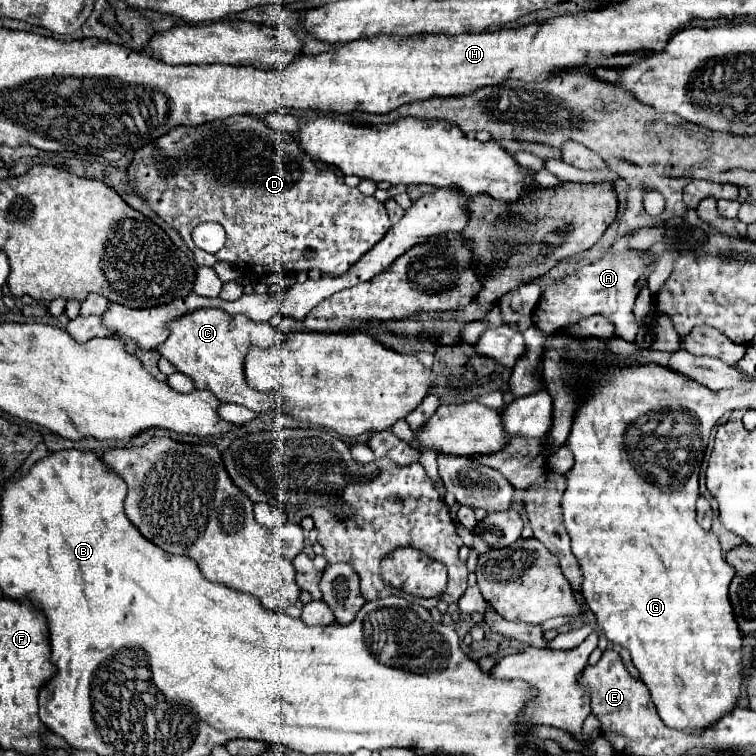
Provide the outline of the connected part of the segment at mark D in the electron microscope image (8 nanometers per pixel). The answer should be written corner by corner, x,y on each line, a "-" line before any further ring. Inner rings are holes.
249,114
215,120
195,128
177,126
169,134
137,150
127,174
131,188
183,236
199,266
211,268
217,262
229,262
247,274
263,274
265,270
307,272
315,266
321,272
339,276
391,228
387,208
381,202
361,194
357,188
349,188
333,166
317,160
313,162
291,134
273,130
261,118
-
201,222
219,222
225,228
227,242
217,254
209,254
193,244
191,232
-
305,250
311,250
313,256
307,258

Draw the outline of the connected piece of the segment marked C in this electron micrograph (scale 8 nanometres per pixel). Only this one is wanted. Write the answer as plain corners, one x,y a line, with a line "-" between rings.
195,310
171,324
171,334
157,350
165,356
179,372
189,376
199,390
213,392
219,400
247,406
255,412
271,412
285,404
283,392
259,392
245,380
243,360
249,346
277,348
283,344
285,334
271,326
271,322
251,322
245,316
227,316
221,310

